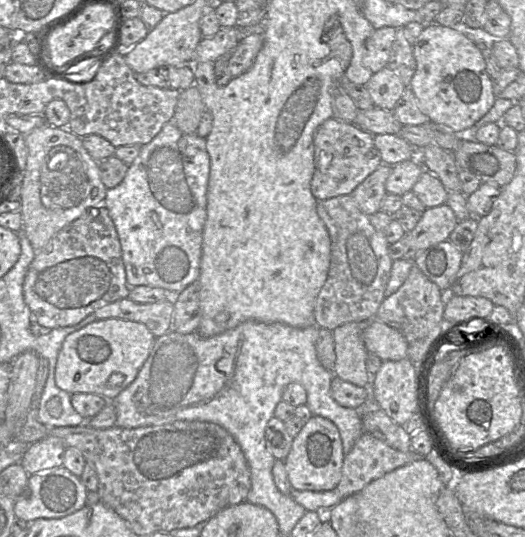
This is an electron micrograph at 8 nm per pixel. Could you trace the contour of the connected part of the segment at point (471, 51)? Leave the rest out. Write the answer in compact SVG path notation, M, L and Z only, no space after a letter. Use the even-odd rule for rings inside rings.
M427 23L412 45L412 53L416 70L409 88L428 121L461 133L491 109L496 99L493 80L486 72L479 45L467 36L443 25Z

